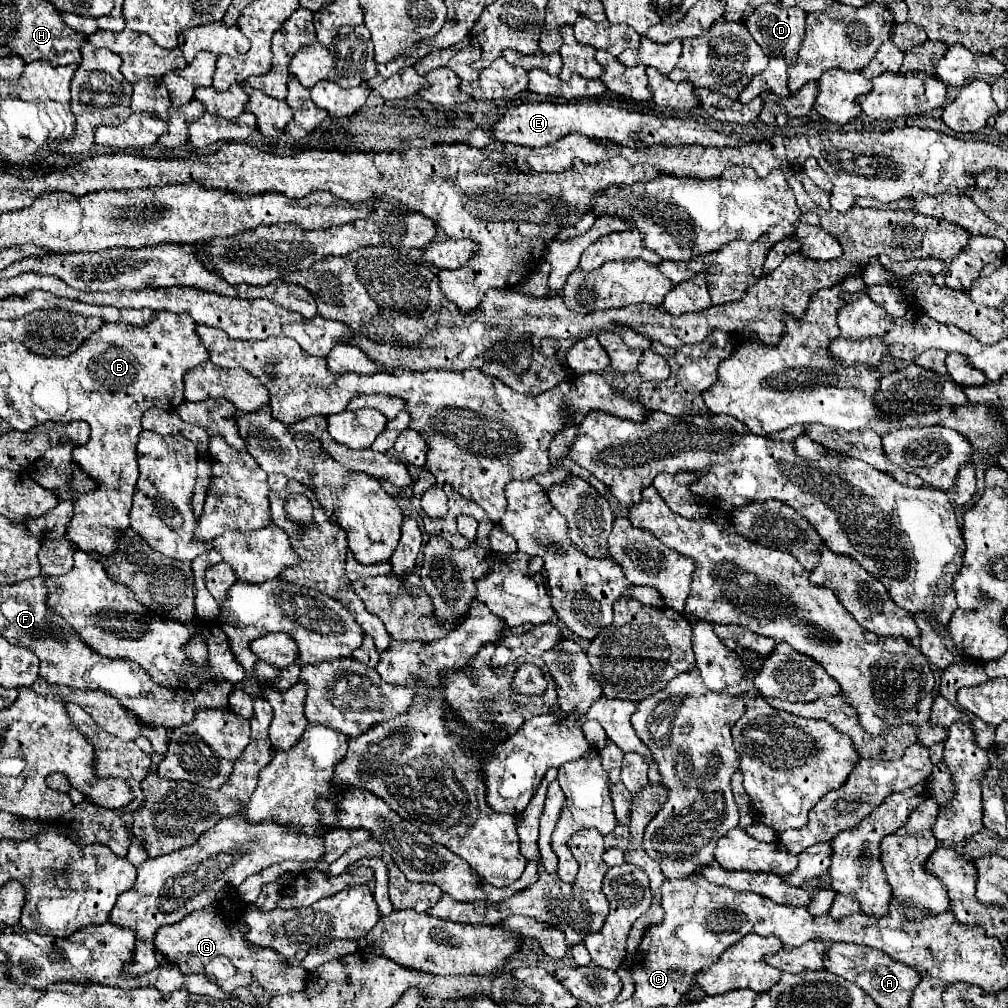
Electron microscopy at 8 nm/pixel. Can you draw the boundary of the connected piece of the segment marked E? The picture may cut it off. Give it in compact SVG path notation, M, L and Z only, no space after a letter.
M528 102L516 108L510 108L502 120L494 126L494 136L498 142L506 144L520 144L530 148L540 148L556 142L558 138L578 132L590 138L606 138L614 140L628 148L648 148L652 144L668 144L668 146L682 146L682 144L700 144L710 146L708 132L712 128L696 122L692 118L676 118L676 116L656 116L646 112L624 110L608 104L598 102Z

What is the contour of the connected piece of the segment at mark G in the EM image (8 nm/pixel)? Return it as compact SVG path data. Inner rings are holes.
M216 906L196 910L174 926L162 926L162 930L154 934L154 946L168 962L174 962L182 974L202 974L228 992L242 986L258 988L268 996L302 994L302 990L306 990L306 978L310 978L306 968L284 962L276 950L252 946L240 932L238 922L232 922Z

